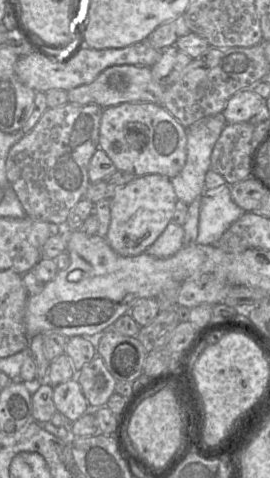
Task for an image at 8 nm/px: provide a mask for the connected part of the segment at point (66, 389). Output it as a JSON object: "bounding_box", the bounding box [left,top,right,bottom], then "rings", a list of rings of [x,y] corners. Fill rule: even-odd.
{"bounding_box":[53,379,91,422],"rings":[[[76,379],[53,387],[53,402],[56,410],[70,422],[76,421],[91,410]]]}

